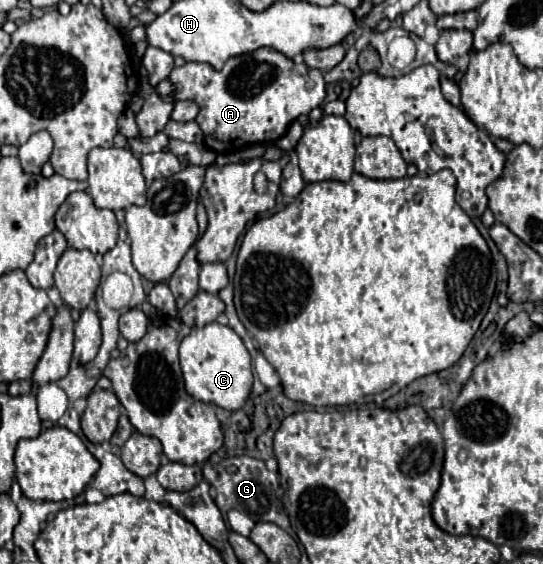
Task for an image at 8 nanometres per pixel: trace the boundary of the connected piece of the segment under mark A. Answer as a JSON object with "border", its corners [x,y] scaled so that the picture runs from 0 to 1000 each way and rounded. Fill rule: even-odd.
{"border":[[[477,83],[477,90],[425,101],[407,126],[396,126],[381,112],[341,112],[337,119],[322,119],[311,137],[326,151],[322,176],[352,176],[366,186],[359,215],[378,236],[378,257],[400,271],[436,271],[470,254],[506,254],[551,204],[569,204],[580,190],[591,190],[600,170],[595,126],[565,119],[554,105],[529,105],[521,94],[499,90],[499,83]]]}

